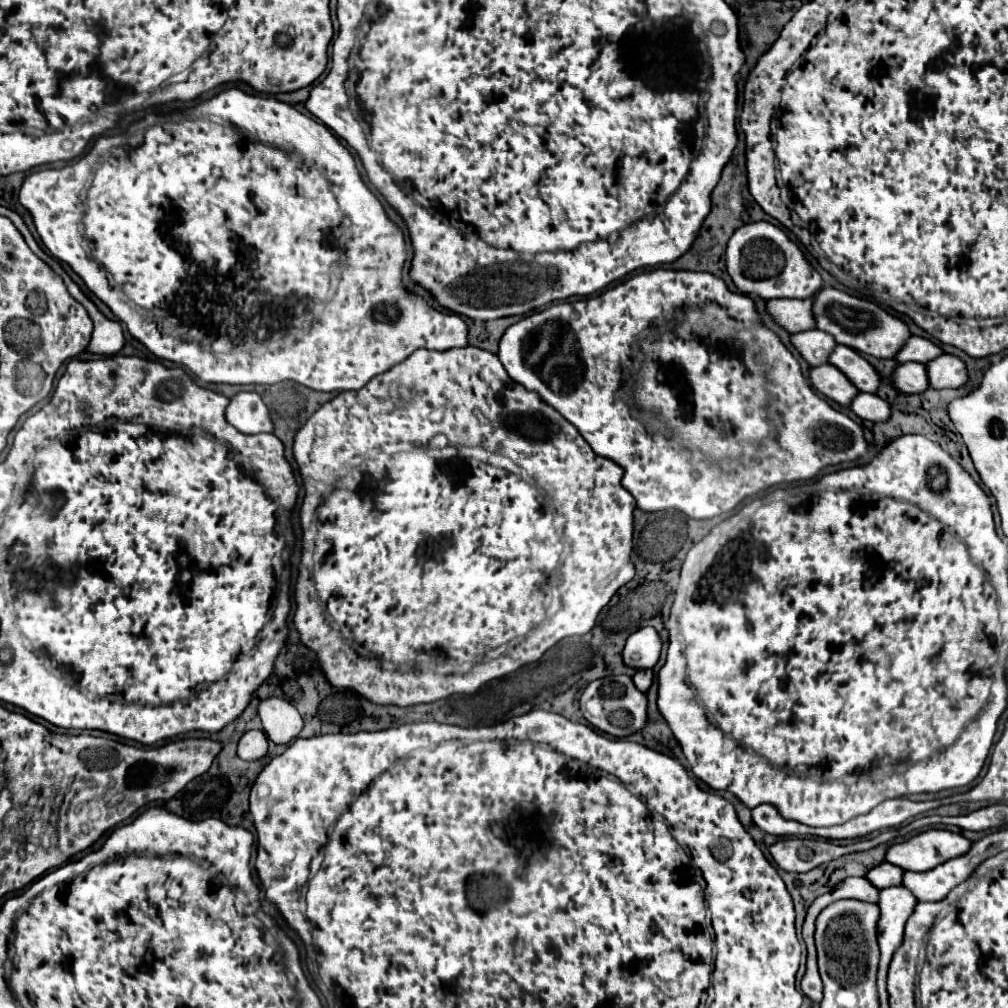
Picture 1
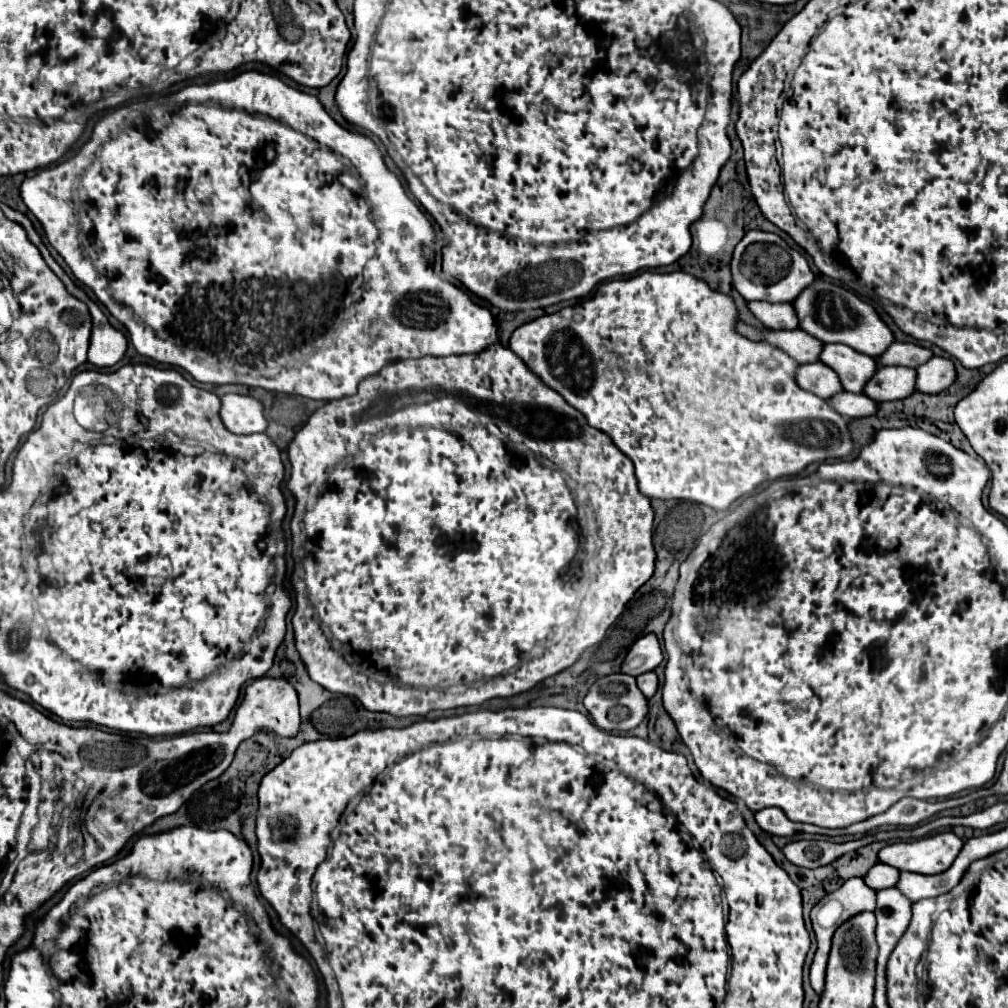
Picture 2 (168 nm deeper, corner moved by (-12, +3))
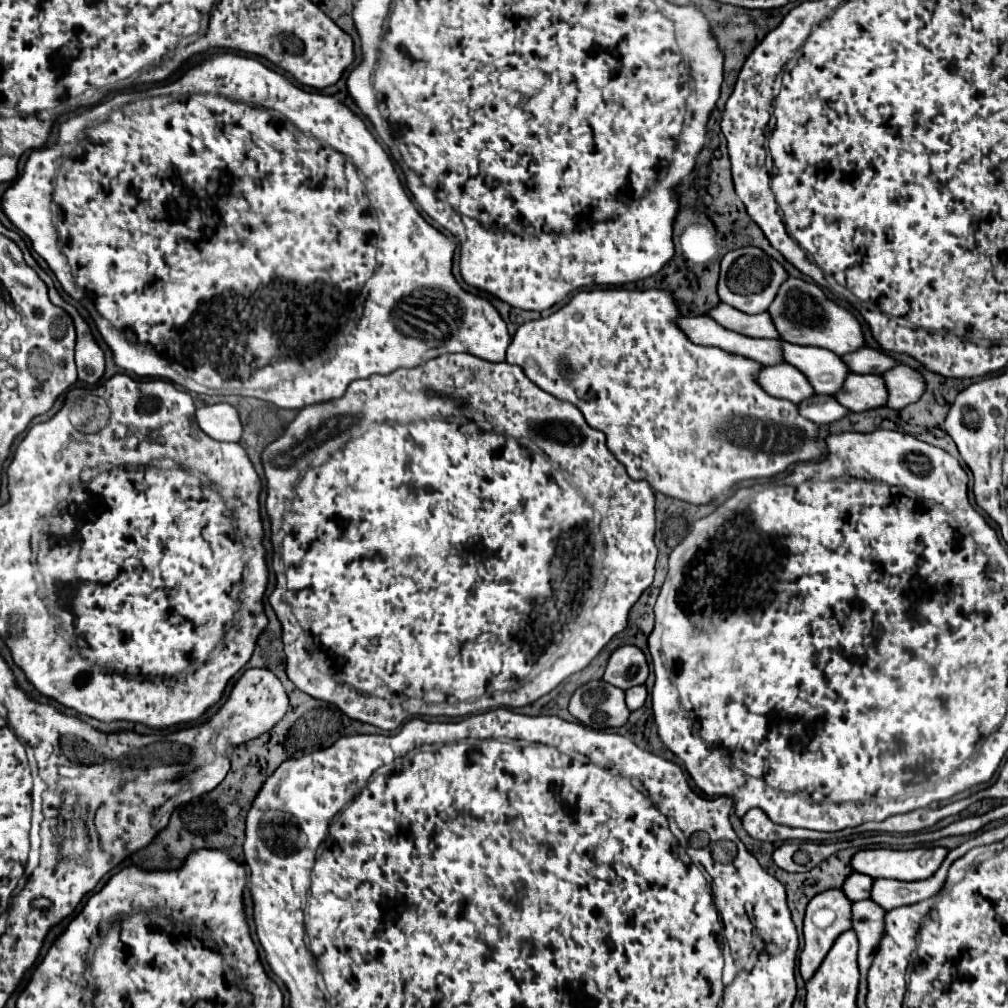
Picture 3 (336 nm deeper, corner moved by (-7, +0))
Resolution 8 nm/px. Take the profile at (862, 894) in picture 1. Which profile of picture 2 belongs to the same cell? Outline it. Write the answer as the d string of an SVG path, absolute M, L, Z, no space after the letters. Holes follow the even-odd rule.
M848 879L838 891L828 893L824 899L821 899L811 910L810 919L814 935L816 935L816 955L810 967L810 985L816 993L822 993L824 989L824 977L826 977L826 961L828 961L828 953L830 953L830 945L832 945L832 935L834 931L845 921L862 913L862 911L872 911L876 907L876 891L870 887L864 887L862 879Z

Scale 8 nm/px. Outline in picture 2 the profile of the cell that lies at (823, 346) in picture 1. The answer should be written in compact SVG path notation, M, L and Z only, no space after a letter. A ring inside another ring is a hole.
M736 323L736 331L740 331L740 335L746 335L746 339L750 339L750 341L766 341L766 343L772 343L772 347L780 347L792 359L796 359L796 363L818 361L820 349L824 345L816 337L812 337L800 329L766 331L766 329L748 325L748 323Z

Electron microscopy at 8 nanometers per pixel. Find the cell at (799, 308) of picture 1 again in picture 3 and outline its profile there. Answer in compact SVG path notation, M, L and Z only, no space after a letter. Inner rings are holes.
M719 304L709 316L715 318L721 326L727 326L729 330L735 330L739 334L747 334L753 338L779 338L779 332L769 312L745 314L729 304Z

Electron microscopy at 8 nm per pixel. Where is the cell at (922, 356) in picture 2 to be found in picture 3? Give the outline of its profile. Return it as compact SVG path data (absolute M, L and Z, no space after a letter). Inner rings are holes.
M865 346L863 350L859 350L855 354L843 356L843 360L855 374L883 374L899 364L895 358L891 358L883 350L869 348L869 346Z

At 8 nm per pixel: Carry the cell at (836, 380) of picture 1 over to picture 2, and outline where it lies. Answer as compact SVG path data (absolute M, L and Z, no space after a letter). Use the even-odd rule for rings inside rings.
M824 363L800 365L796 371L796 385L804 391L814 391L820 399L830 399L834 393L842 391L838 375Z

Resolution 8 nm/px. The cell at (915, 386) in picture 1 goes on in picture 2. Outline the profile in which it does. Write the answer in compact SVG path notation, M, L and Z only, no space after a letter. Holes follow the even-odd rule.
M878 367L864 387L864 395L876 403L904 399L914 393L916 371L910 367Z

